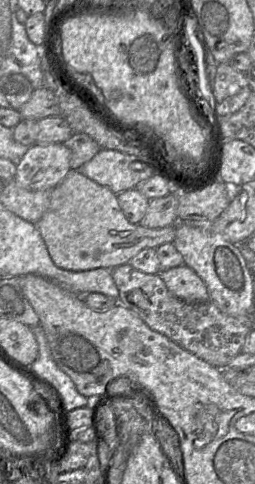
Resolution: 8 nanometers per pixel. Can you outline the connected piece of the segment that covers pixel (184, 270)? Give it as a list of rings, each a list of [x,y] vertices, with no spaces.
[[[185,264],[161,271],[160,277],[167,289],[186,303],[209,302],[209,295],[203,280]]]

